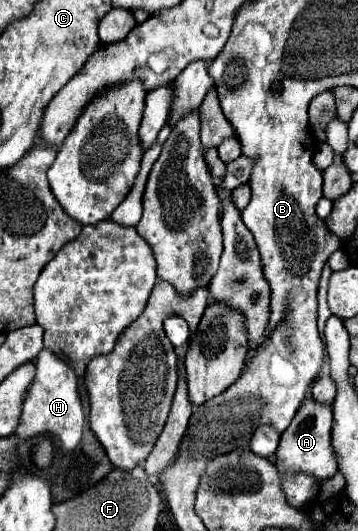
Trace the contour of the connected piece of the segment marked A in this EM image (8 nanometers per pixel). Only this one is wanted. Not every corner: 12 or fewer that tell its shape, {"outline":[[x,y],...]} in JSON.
{"outline":[[306,398],[282,434],[276,466],[318,480],[338,472],[332,404]]}

